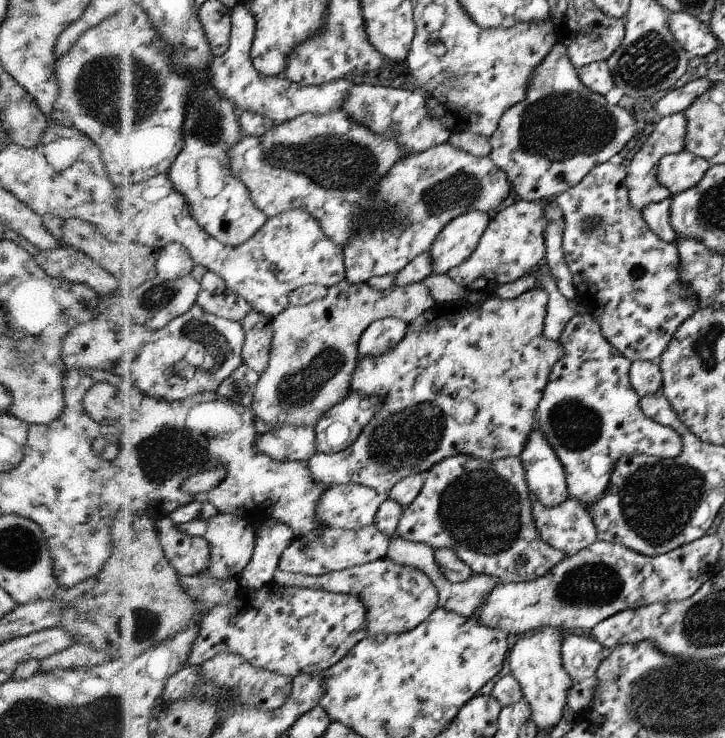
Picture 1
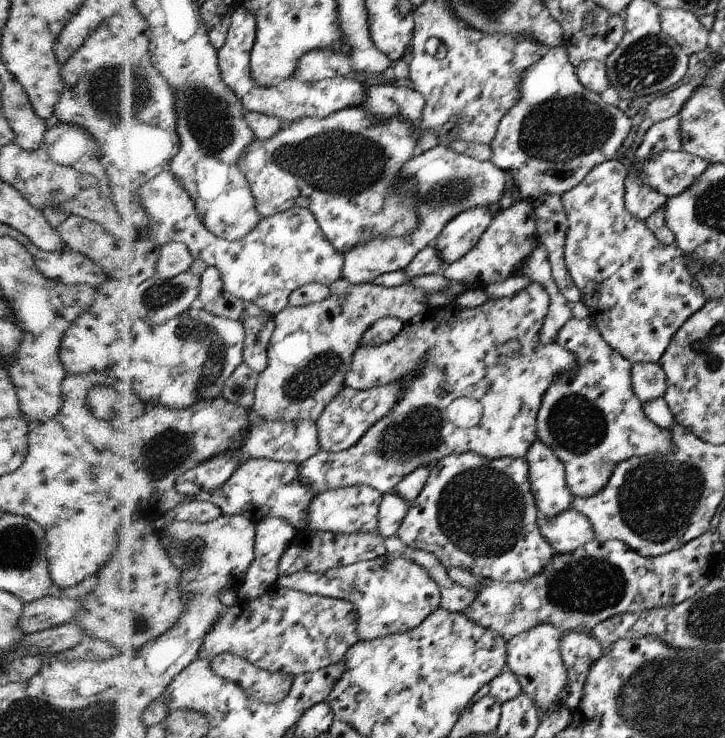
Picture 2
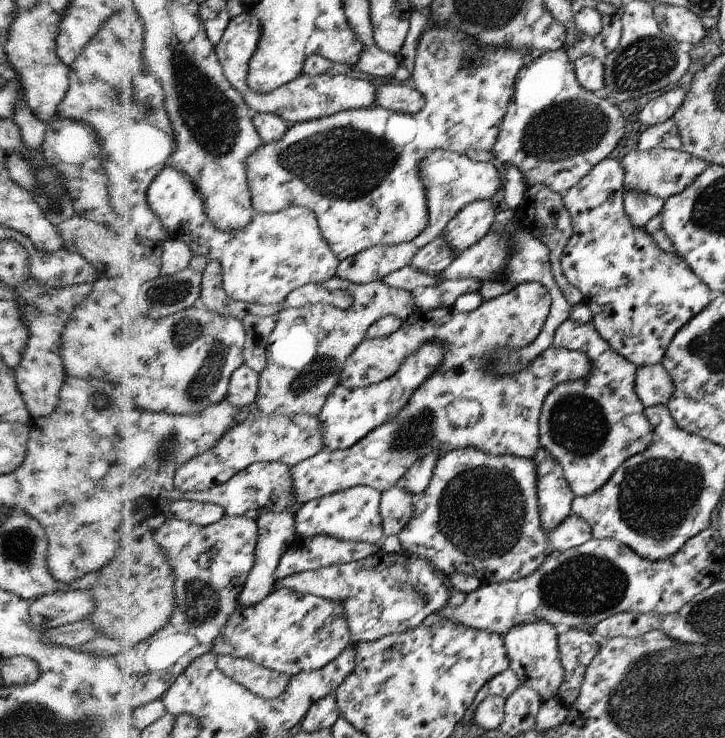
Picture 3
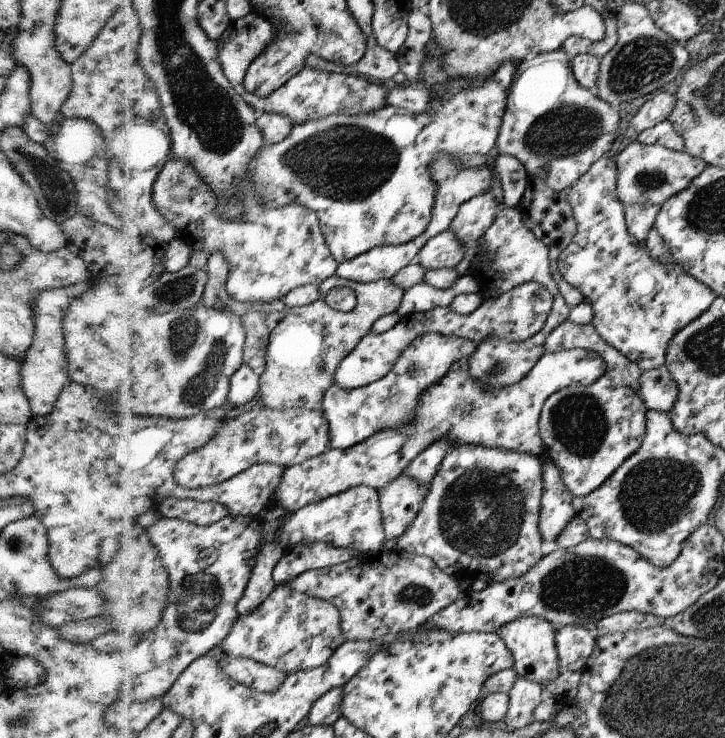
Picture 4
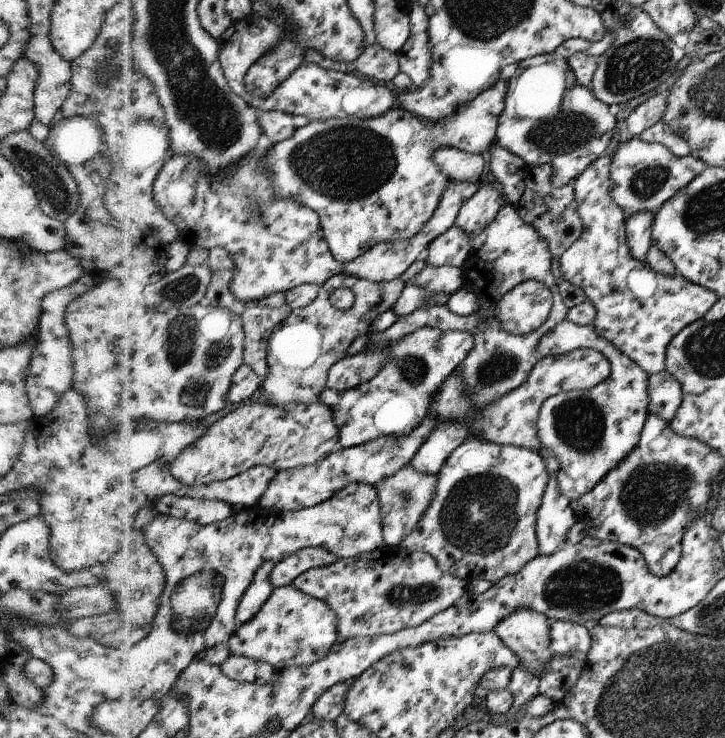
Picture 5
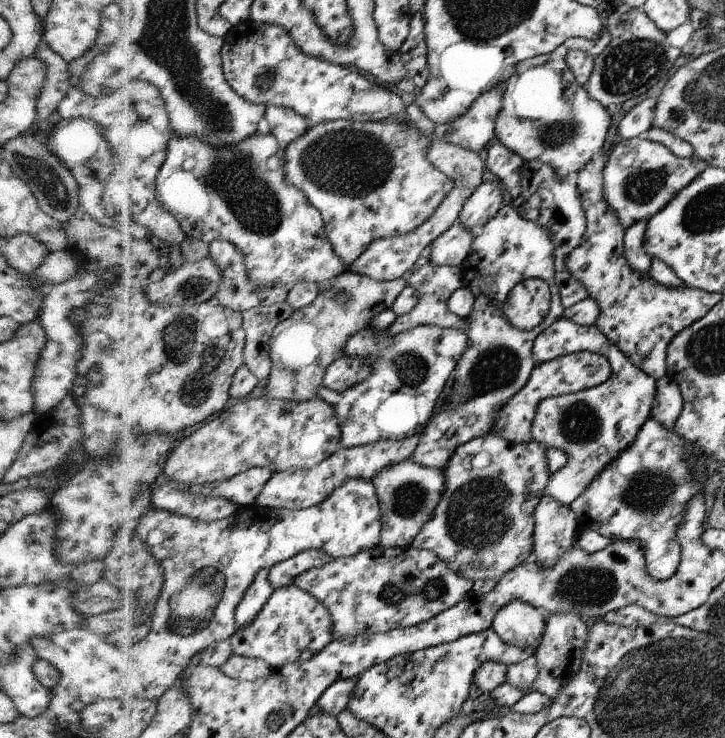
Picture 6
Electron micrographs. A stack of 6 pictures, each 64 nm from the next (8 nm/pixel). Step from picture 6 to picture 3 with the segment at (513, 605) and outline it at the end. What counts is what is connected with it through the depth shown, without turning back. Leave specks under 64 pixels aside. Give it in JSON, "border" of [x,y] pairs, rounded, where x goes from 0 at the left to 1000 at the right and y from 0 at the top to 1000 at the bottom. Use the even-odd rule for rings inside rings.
{"border":[[[750,840],[709,848],[697,859],[702,907],[710,912],[719,928],[735,934],[745,944],[760,938],[766,940],[778,923],[778,908],[774,908],[771,900],[772,886],[768,886],[770,873],[766,873],[766,867],[770,867],[766,851]]]}

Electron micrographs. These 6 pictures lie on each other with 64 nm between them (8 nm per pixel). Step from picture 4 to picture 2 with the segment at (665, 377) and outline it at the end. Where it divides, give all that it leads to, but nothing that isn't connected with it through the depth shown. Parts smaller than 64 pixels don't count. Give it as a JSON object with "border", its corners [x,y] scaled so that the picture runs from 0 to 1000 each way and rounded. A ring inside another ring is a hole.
{"border":[[[872,492],[872,528],[883,545],[895,545],[914,537],[919,515],[909,492]]]}

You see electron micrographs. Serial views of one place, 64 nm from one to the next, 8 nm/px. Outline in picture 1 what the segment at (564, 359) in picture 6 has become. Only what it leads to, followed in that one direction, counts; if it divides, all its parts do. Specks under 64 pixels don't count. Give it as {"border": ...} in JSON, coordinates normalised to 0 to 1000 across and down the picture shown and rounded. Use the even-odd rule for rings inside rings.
{"border":[[[746,390],[732,392],[709,405],[670,401],[663,409],[655,409],[655,412],[607,413],[600,411],[594,419],[586,425],[581,425],[567,439],[560,438],[559,455],[541,473],[523,482],[497,484],[491,505],[486,512],[486,528],[497,531],[503,538],[519,537],[523,541],[530,541],[530,549],[519,556],[517,565],[512,566],[505,580],[498,584],[497,592],[480,608],[457,617],[439,612],[429,621],[426,631],[436,652],[448,657],[450,661],[492,654],[519,664],[520,669],[530,671],[546,653],[563,645],[583,642],[617,619],[647,617],[669,626],[680,626],[697,619],[716,619],[716,614],[721,612],[728,599],[728,588],[738,577],[739,553],[745,547],[749,528],[754,523],[761,496],[778,482],[778,473],[770,461],[757,461],[750,457],[749,442],[750,431],[754,428],[754,412],[756,398]]]}

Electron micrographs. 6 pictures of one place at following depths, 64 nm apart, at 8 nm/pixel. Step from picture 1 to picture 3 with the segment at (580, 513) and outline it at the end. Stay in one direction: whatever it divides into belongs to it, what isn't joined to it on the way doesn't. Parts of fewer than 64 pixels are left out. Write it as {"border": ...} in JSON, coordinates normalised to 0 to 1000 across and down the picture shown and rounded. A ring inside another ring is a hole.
{"border":[[[789,694],[778,702],[774,710],[761,720],[754,720],[753,724],[763,745],[774,748],[793,743],[817,729],[812,709]]]}

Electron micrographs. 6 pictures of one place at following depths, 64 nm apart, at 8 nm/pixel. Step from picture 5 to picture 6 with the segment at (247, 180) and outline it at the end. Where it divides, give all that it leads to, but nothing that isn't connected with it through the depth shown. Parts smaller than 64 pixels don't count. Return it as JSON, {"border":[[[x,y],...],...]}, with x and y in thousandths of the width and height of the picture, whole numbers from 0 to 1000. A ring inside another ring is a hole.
{"border":[[[374,179],[366,183],[352,180],[346,183],[346,187],[337,190],[334,194],[310,199],[309,202],[292,199],[280,188],[272,186],[248,188],[247,186],[239,184],[236,195],[233,195],[233,206],[230,206],[230,220],[222,226],[215,244],[215,262],[226,283],[232,285],[248,301],[250,309],[261,322],[272,322],[287,331],[303,325],[314,327],[320,332],[324,332],[335,343],[342,382],[350,389],[352,394],[363,394],[371,390],[377,392],[388,386],[399,392],[407,388],[407,385],[412,385],[412,382],[434,382],[443,388],[443,385],[457,381],[470,370],[481,366],[480,358],[463,343],[463,336],[458,332],[458,328],[450,317],[447,295],[441,285],[425,272],[418,259],[397,249],[397,243],[393,241],[392,232],[392,199],[388,198],[382,186]]]}

